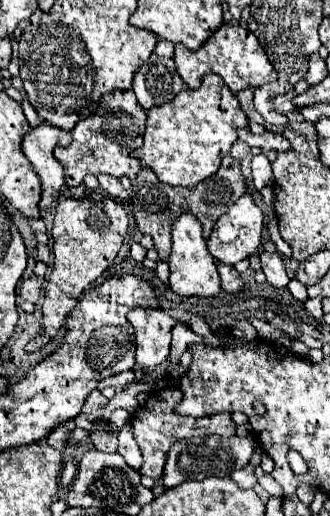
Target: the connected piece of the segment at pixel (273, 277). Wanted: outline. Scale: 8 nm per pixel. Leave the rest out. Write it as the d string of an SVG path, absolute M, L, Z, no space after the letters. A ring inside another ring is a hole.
M261 252L261 264L263 264L263 272L267 276L267 282L277 288L277 290L285 290L289 284L289 276L285 272L285 264L281 260L281 256L277 252Z

